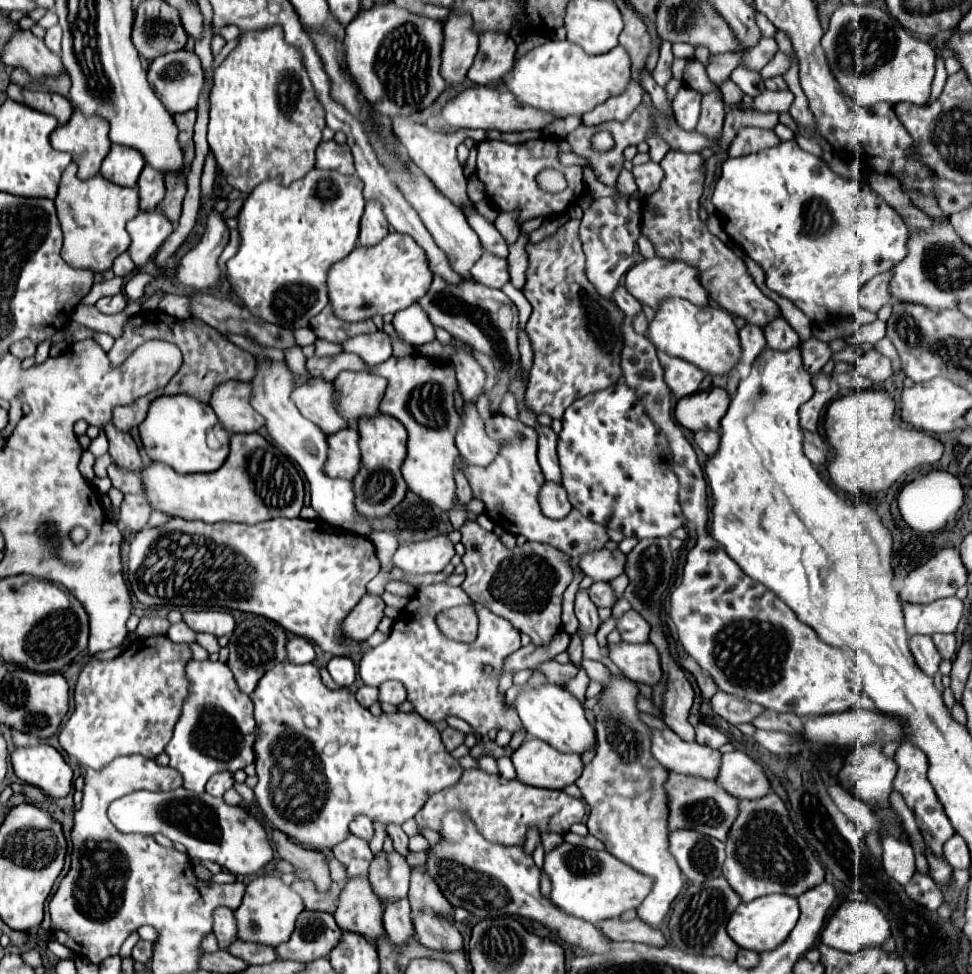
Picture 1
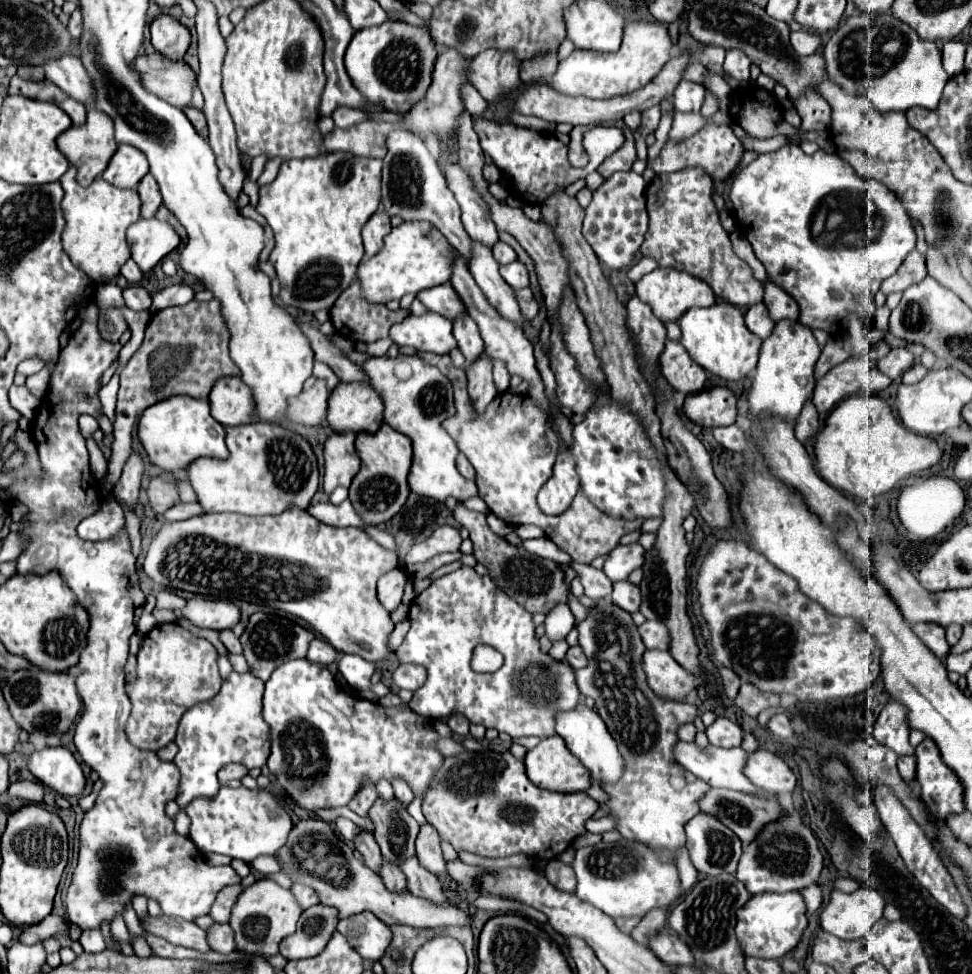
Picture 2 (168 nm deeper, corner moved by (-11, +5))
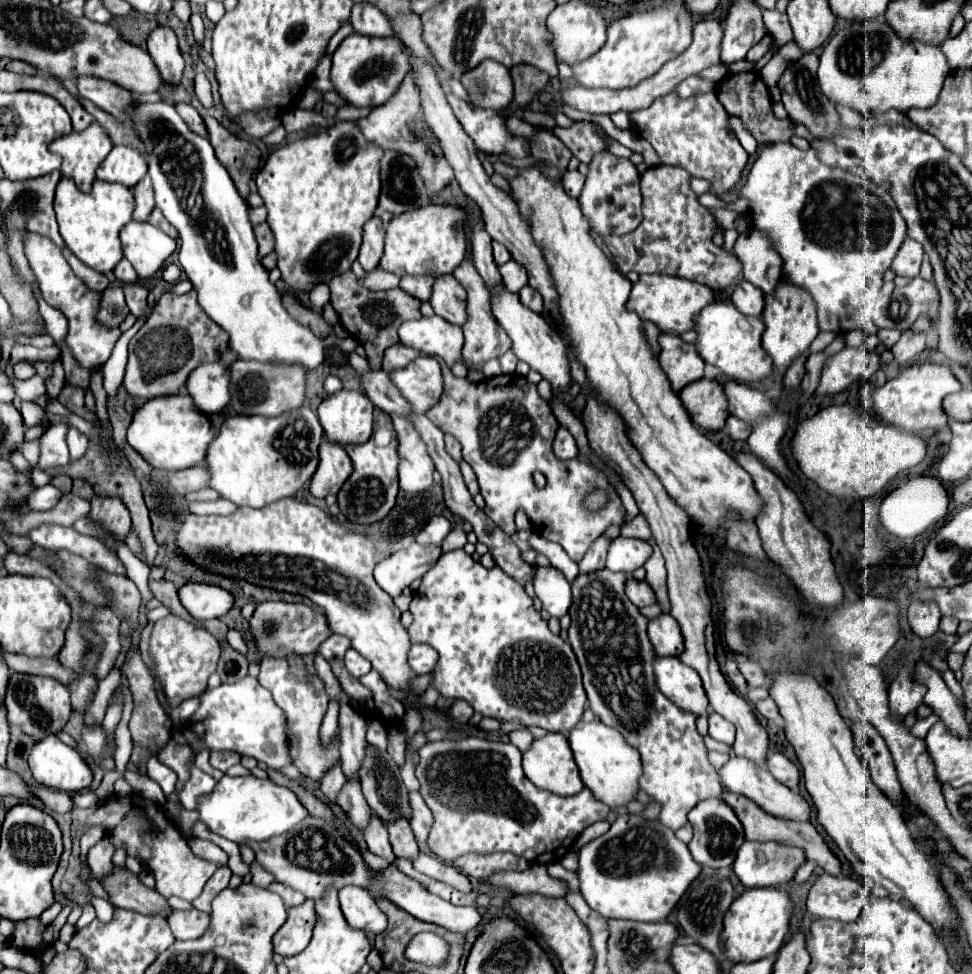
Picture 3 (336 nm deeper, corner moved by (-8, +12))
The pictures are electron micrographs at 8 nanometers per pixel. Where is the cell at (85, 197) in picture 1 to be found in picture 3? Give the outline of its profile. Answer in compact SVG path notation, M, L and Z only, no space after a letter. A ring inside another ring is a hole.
M63 176L55 192L55 214L59 222L59 232L67 248L89 268L101 274L111 272L115 264L119 264L119 260L123 258L119 232L127 222L133 220L133 202L133 190L123 184L95 180L93 190L89 194L83 194L71 178Z

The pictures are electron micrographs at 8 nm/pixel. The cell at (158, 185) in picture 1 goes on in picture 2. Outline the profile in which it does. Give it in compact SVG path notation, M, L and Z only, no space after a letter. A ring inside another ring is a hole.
M150 173L140 181L138 195L142 199L142 217L152 219L156 215L158 207L162 205L162 195L160 195L158 185L154 183L154 177Z

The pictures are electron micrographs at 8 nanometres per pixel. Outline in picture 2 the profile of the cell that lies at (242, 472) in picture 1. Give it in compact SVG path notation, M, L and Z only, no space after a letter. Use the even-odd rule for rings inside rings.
M256 421L256 423L248 423L248 425L240 425L240 427L226 427L226 443L230 449L230 457L228 459L214 459L214 457L200 457L196 461L192 461L192 465L186 469L188 473L188 481L194 487L200 505L206 509L206 513L242 513L242 515L278 515L290 507L302 507L306 509L310 505L310 499L314 497L316 489L318 489L318 461L316 455L312 451L312 445L298 433L284 429L278 423L266 423L266 421Z

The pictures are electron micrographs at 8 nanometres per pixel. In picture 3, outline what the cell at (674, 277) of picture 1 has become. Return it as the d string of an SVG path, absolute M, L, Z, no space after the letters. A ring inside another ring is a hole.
M643 274L631 290L627 308L637 312L641 318L651 320L661 328L661 332L673 332L681 334L685 330L693 328L693 316L707 304L711 304L713 290L707 286L701 286L699 282L687 280L687 278L677 278L677 276L667 276L667 274Z

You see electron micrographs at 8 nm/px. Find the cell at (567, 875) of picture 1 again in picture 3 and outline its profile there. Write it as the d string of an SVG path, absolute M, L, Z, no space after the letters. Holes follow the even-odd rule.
M635 814L619 816L607 834L591 840L579 850L579 890L585 902L605 918L623 918L639 922L661 922L669 916L689 884L699 876L701 866L691 858L687 844L675 838L673 830L659 824L659 820L645 820Z

